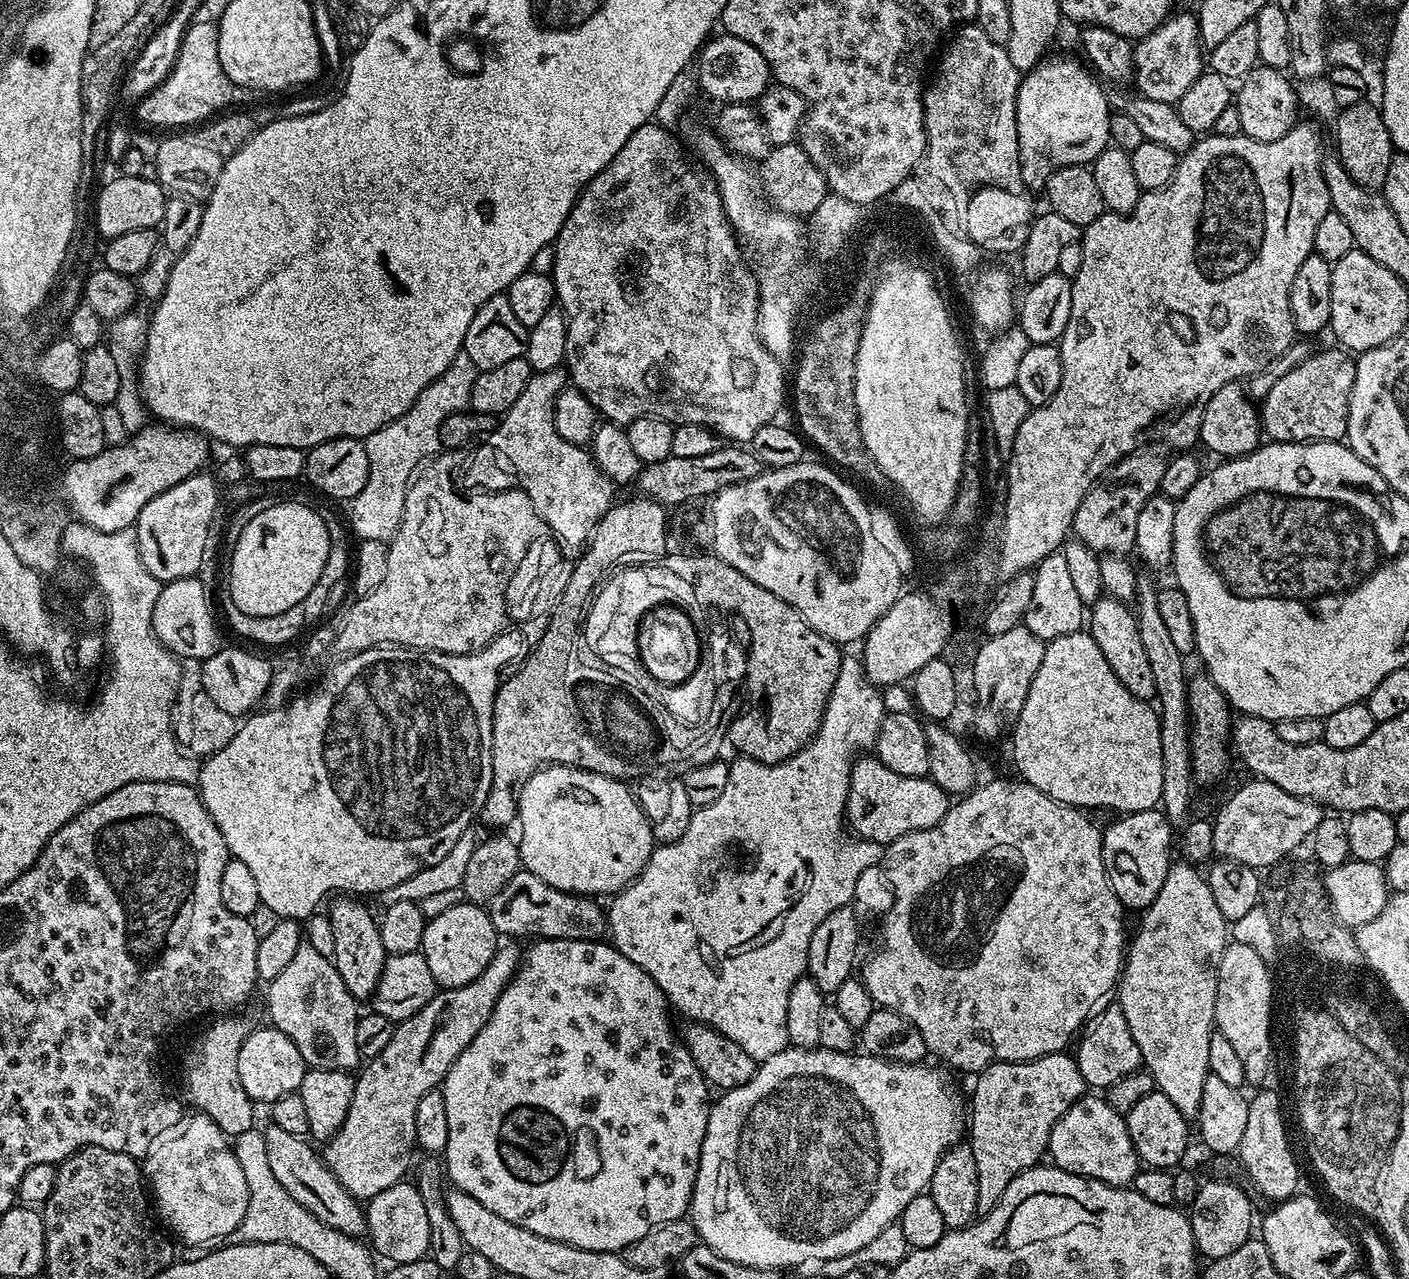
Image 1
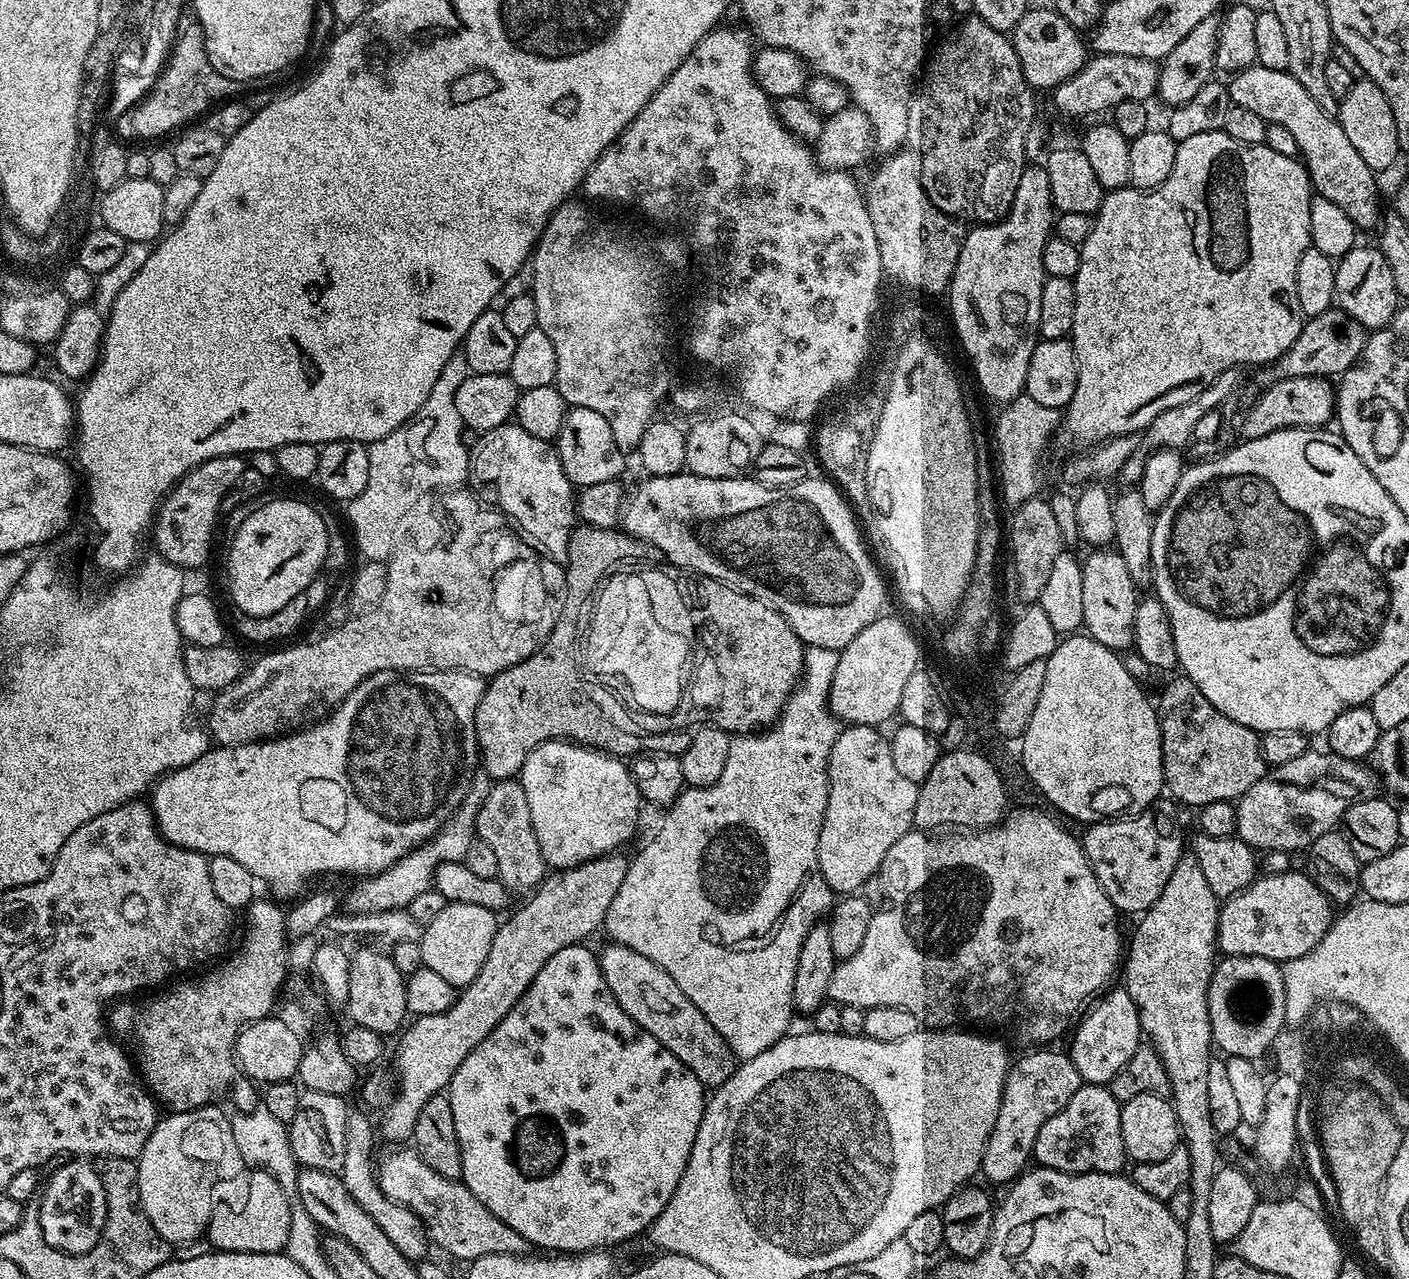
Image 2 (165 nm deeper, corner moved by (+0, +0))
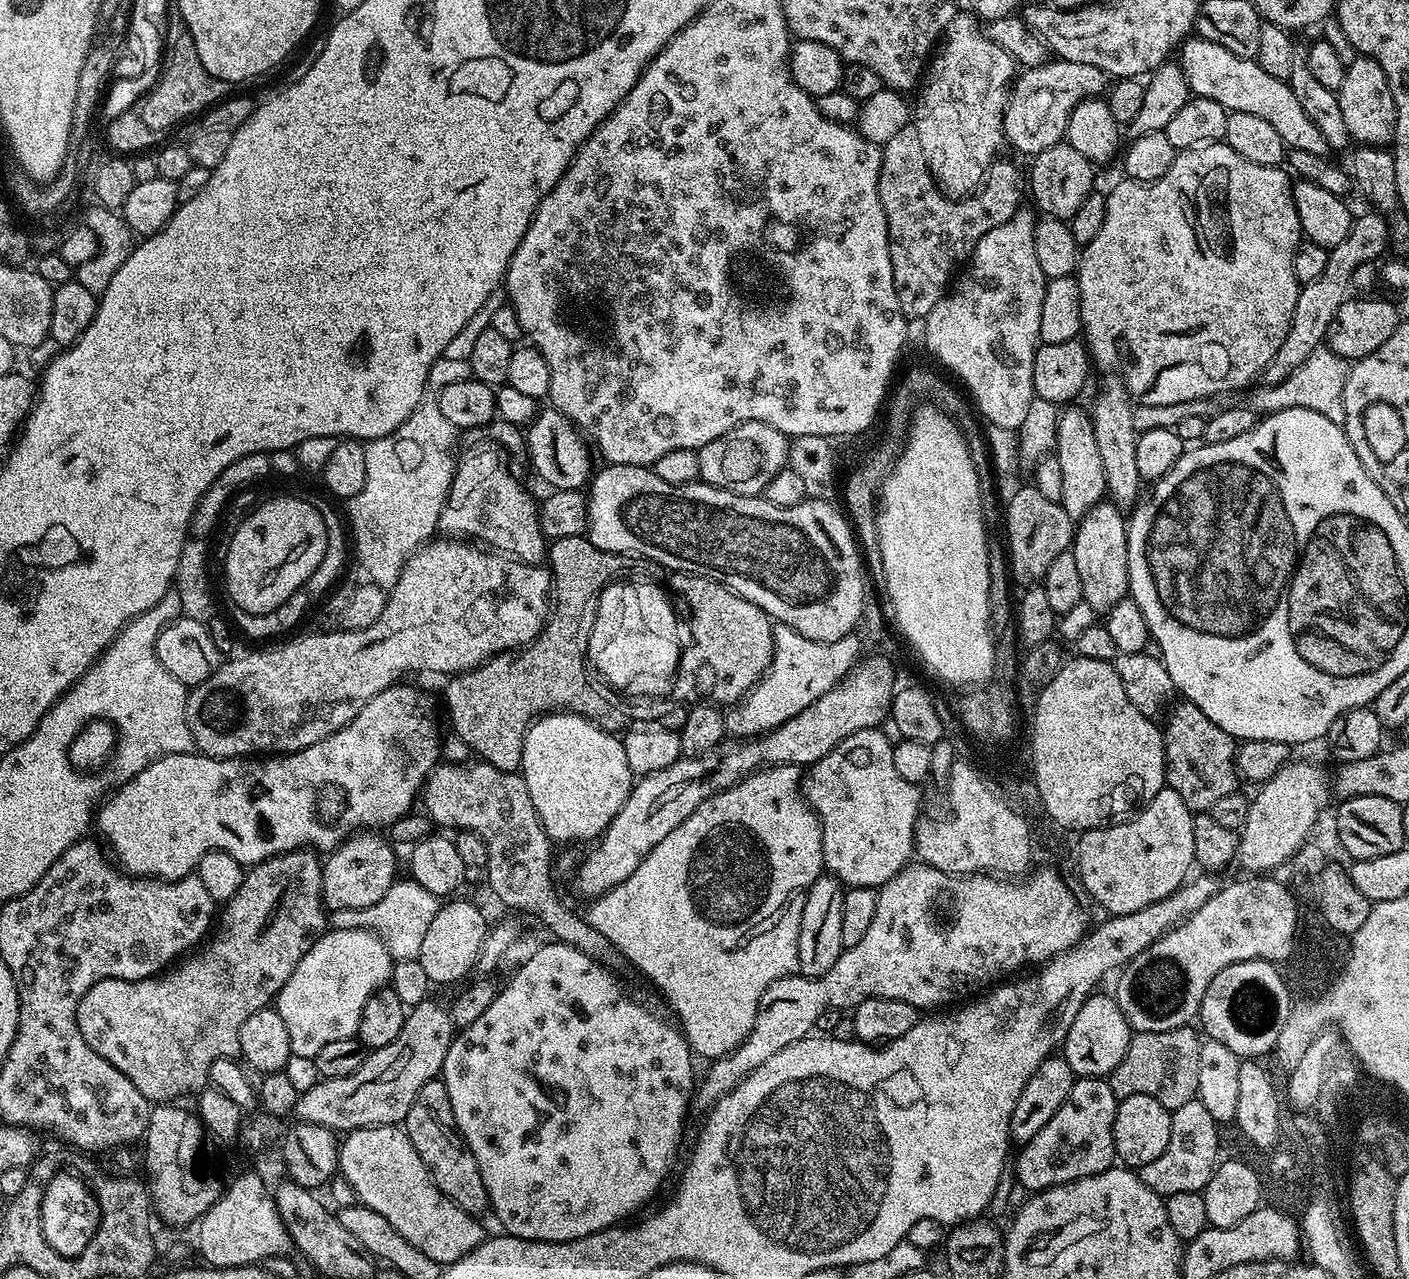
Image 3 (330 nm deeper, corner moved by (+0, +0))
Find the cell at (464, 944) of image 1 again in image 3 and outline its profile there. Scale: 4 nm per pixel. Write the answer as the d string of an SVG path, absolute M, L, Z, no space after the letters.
M460 898L441 903L438 914L434 914L434 922L430 922L430 927L426 929L426 938L422 938L419 960L436 986L452 984L475 969L482 942L490 927L489 921L484 921L484 912L478 905L456 899Z

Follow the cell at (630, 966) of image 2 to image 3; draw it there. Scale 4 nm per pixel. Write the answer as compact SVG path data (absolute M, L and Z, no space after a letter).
M444 762L432 769L428 776L428 782L422 789L422 804L428 807L428 812L432 815L432 820L436 824L441 824L444 830L463 830L478 834L482 842L486 842L488 851L488 884L492 887L492 892L502 903L516 914L530 912L537 916L542 923L548 927L548 932L553 941L574 946L574 950L582 950L592 960L608 962L614 956L614 949L594 926L588 924L587 919L575 916L572 912L567 912L560 905L560 900L556 897L556 892L552 889L552 868L554 872L554 856L552 860L553 841L548 839L546 830L534 810L534 802L530 798L530 790L526 790L524 777L516 772L503 772L492 764L483 762Z

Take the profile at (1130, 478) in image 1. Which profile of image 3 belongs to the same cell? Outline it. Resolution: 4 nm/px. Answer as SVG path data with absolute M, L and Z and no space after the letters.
M1375 210L1367 211L1353 219L1346 238L1342 238L1338 246L1328 249L1322 275L1301 287L1292 315L1292 329L1286 334L1286 342L1282 342L1278 354L1274 354L1274 358L1263 370L1262 380L1265 385L1277 384L1294 374L1294 370L1298 370L1298 366L1302 366L1302 362L1306 362L1306 358L1310 358L1310 354L1314 354L1314 350L1325 343L1327 328L1334 321L1339 307L1350 299L1356 268L1379 261L1385 255L1383 252L1389 251L1387 219Z

